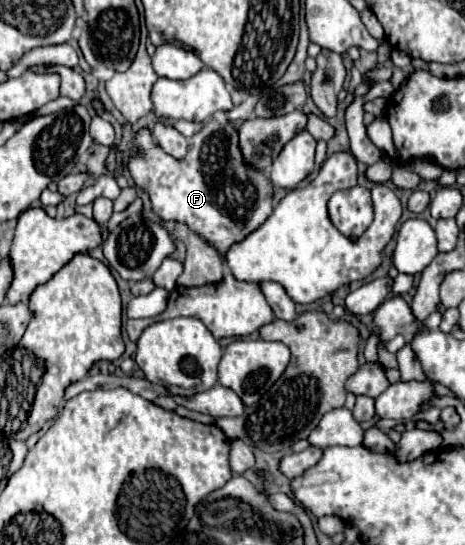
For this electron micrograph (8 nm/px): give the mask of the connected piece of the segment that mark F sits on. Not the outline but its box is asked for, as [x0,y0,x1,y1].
[127,121,273,257]

